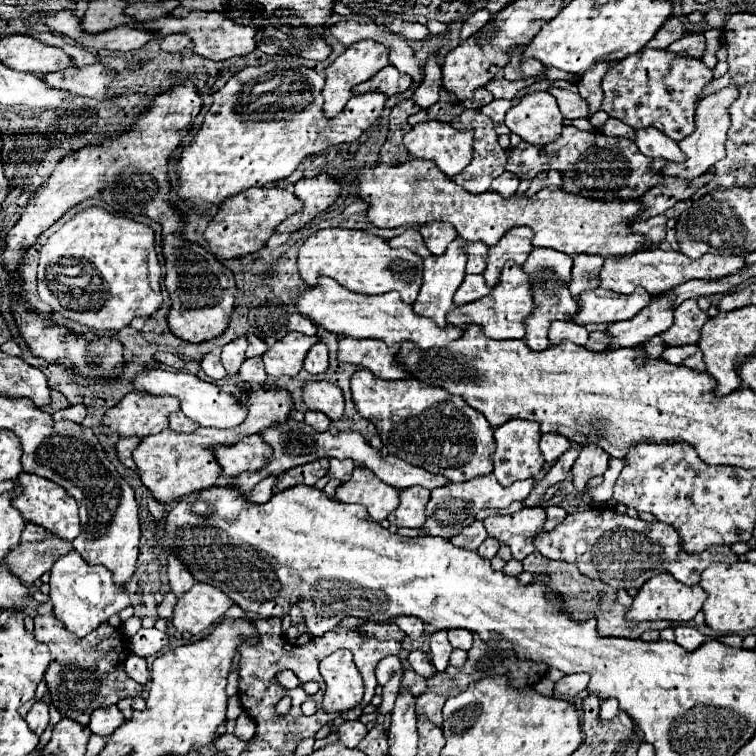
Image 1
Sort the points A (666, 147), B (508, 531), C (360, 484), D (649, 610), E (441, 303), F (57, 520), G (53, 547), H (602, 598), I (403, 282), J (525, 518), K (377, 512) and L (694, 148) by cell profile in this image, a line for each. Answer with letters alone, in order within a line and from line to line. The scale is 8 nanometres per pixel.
A
B J
C K
D
E
F
G
H
I
L

